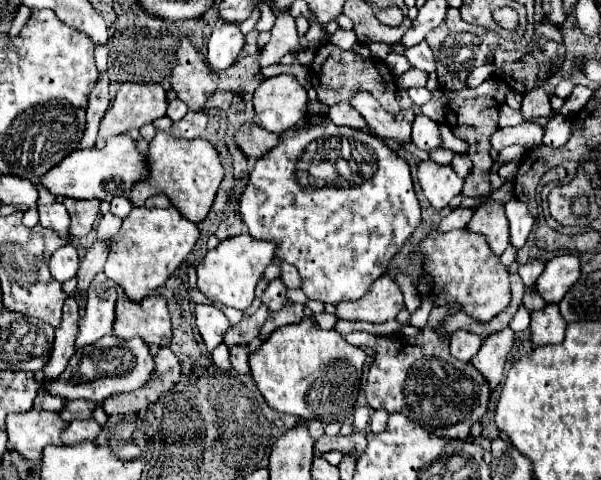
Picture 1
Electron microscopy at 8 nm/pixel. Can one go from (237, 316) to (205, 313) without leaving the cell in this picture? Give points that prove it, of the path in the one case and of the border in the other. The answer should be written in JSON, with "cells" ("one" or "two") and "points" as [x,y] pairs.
{"cells":"two","points":[[212,304],[212,306],[219,308],[227,316],[231,326]]}

